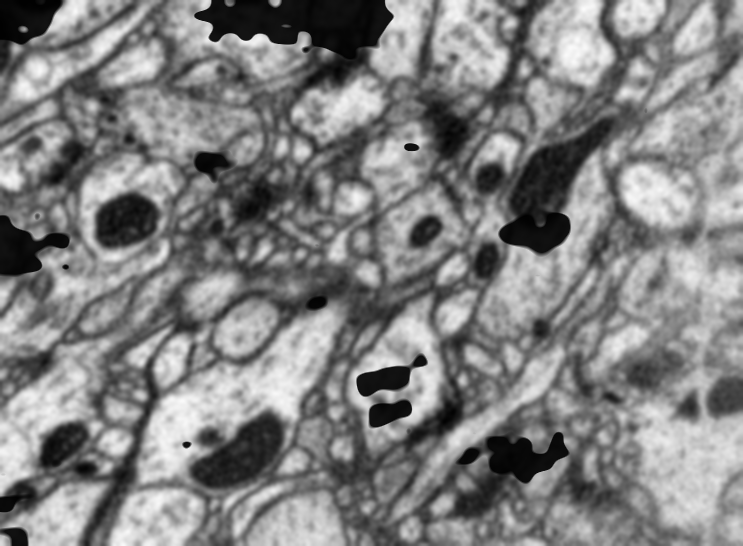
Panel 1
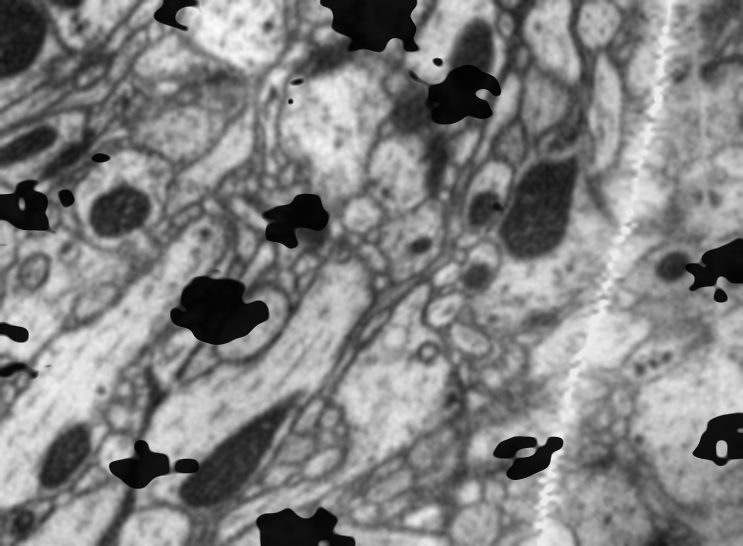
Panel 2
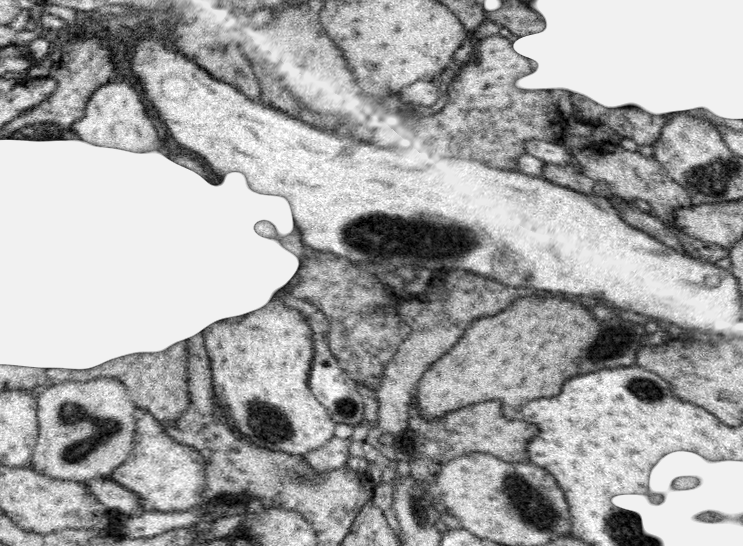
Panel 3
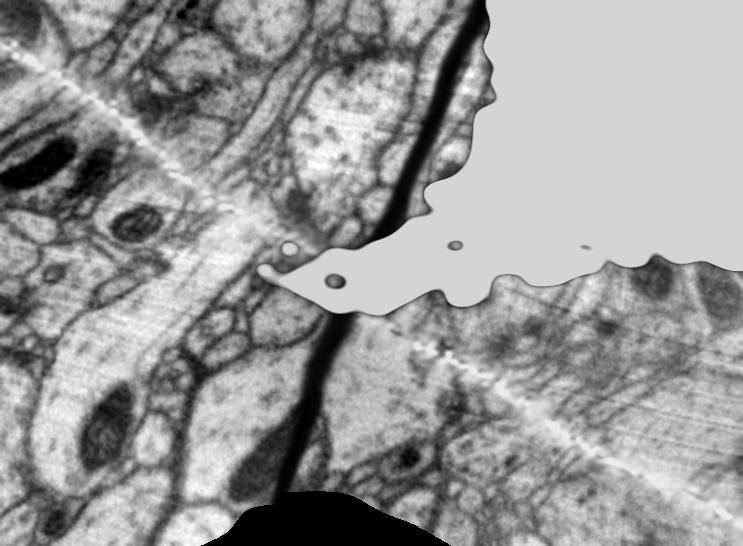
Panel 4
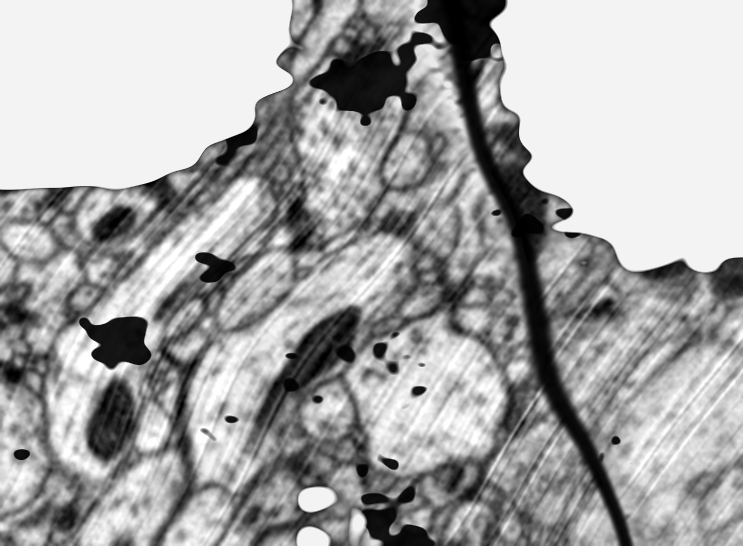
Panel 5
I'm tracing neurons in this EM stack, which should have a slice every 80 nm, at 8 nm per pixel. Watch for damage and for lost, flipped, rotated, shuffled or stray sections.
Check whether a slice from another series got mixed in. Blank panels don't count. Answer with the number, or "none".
3

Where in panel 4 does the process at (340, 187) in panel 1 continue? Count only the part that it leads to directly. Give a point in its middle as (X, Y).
(378, 207)

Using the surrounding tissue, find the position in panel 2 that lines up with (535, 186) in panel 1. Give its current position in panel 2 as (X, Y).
(527, 212)

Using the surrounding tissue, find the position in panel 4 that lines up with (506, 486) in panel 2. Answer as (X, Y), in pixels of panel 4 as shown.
(482, 481)

